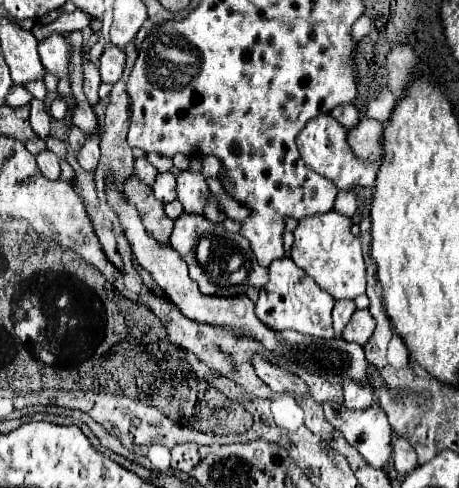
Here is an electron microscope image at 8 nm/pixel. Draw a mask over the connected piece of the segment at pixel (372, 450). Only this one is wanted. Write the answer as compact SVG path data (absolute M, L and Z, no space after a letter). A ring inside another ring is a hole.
M324 404L324 414L326 414L326 420L344 434L348 444L354 446L372 468L382 470L388 466L388 462L392 458L392 434L394 432L390 428L386 412L378 404L374 404L370 410L364 410L364 412L348 412L346 406Z

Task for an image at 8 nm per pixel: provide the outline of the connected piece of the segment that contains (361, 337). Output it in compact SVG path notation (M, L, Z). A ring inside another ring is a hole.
M356 310L352 320L348 322L348 328L344 328L344 340L356 342L360 346L368 344L368 340L374 334L374 320L368 310Z

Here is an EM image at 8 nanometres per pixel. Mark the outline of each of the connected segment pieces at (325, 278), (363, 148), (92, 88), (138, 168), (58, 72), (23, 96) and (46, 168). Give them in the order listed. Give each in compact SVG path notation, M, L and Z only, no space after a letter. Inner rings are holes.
M330 210L322 216L302 218L294 230L292 260L334 300L354 300L366 292L366 266L362 260L360 240L350 232L352 222Z
M362 118L352 132L348 132L346 142L352 148L354 156L364 162L364 164L372 164L374 160L378 160L380 156L380 132L382 132L384 124L376 122L376 120L368 120Z
M93 34L93 38L90 38L87 44L82 45L81 58L82 68L84 68L84 94L90 102L90 106L96 106L98 104L98 88L102 84L100 80L100 72L98 72L98 66L94 62L90 62L88 59L88 52L98 40L99 35Z
M144 156L144 158L138 158L138 160L136 160L134 174L136 174L144 184L152 186L152 184L156 182L156 174L158 174L158 170L156 170L152 164L148 164L148 160L146 160L146 156Z
M52 32L38 44L38 54L42 58L44 68L56 78L56 80L72 80L72 54L74 48L70 46L64 32Z
M12 86L12 92L8 94L8 106L24 106L32 100L32 96L28 94L26 88L16 88Z
M42 152L38 160L38 168L44 176L48 176L48 180L60 180L60 158L54 152Z

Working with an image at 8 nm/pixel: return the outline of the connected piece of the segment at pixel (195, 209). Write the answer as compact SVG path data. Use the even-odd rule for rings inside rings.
M178 172L178 200L184 206L186 214L204 216L204 208L208 206L212 192L206 184L206 178L200 172Z

